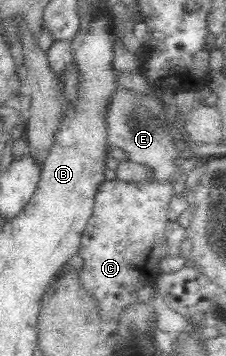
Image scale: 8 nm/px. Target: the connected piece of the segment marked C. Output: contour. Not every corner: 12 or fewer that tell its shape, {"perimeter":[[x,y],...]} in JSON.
{"perimeter":[[105,179],[83,286],[119,320],[169,255],[177,180]]}

